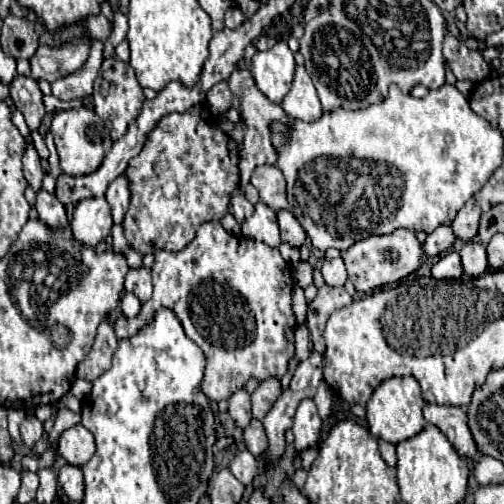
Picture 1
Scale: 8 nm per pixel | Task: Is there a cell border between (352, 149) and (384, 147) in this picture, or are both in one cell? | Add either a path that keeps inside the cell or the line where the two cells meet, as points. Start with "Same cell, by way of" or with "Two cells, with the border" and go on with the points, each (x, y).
Same cell, by way of (367, 145)

